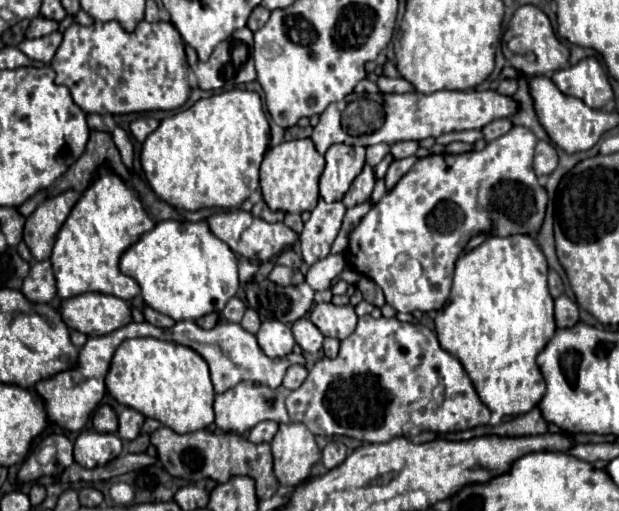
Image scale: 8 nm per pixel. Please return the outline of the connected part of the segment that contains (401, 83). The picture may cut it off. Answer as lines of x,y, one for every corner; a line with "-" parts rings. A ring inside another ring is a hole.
380,76
376,80
376,86
380,88
380,92
398,92
398,94
404,94
404,92
412,90
412,84
406,82
404,78
386,78
386,76

